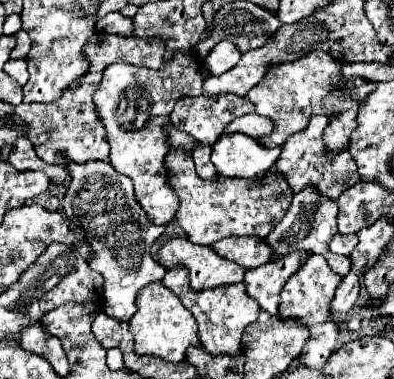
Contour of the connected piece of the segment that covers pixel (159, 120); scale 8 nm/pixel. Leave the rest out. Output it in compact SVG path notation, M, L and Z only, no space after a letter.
M194 49L178 51L170 65L162 69L114 63L106 67L102 81L94 91L94 105L104 123L106 141L110 145L110 165L132 179L136 199L154 225L170 223L178 209L178 197L166 181L164 157L170 147L166 147L166 131L162 131L162 127L178 99L198 95L202 95L202 75Z

